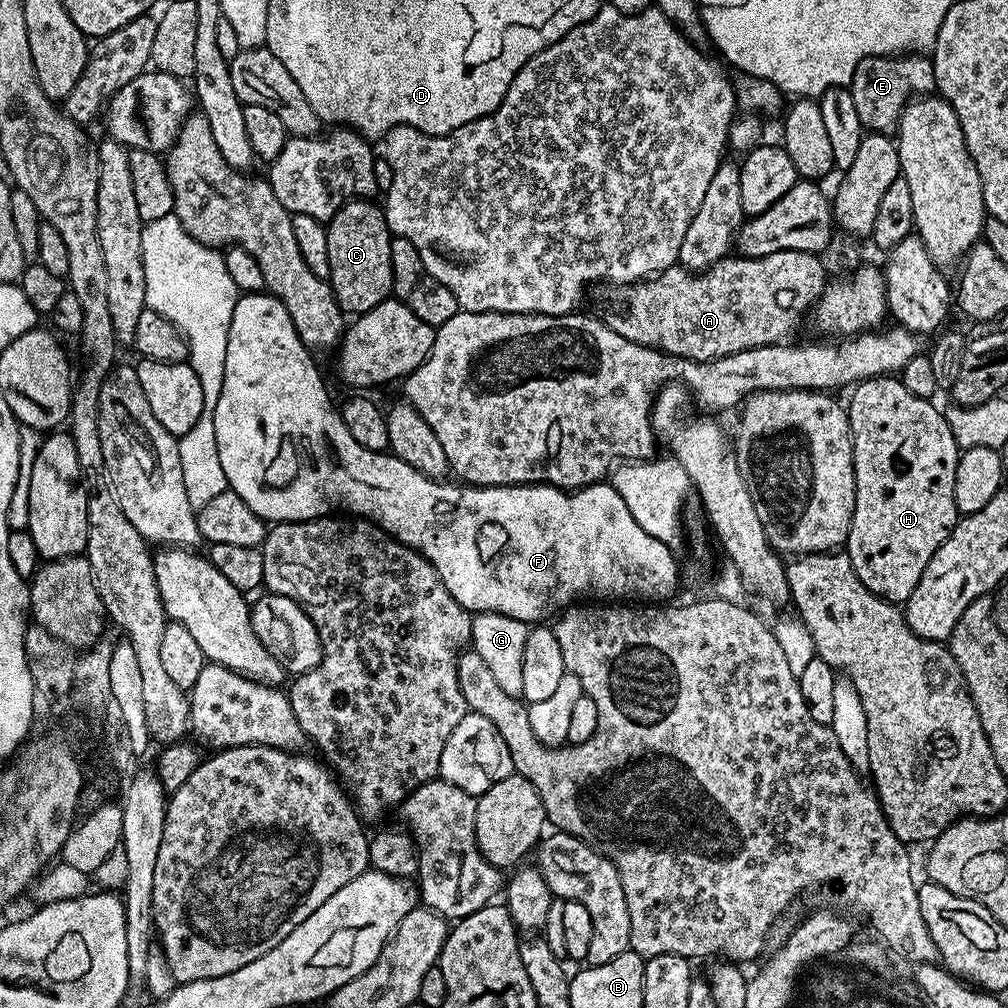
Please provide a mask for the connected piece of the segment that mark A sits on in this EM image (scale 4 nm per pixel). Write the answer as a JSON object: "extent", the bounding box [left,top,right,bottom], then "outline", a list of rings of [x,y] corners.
{"extent":[599,250,826,360],"outline":[[[786,250],[778,254],[766,254],[765,256],[741,256],[733,255],[717,262],[712,268],[704,272],[689,272],[686,268],[673,266],[667,268],[649,279],[638,280],[635,284],[622,284],[611,289],[612,293],[604,300],[599,315],[604,324],[614,330],[614,334],[622,334],[622,338],[630,338],[635,344],[645,344],[648,348],[656,348],[659,352],[666,352],[670,356],[680,356],[683,360],[717,360],[723,356],[733,356],[742,350],[750,350],[767,344],[778,344],[789,339],[788,336],[800,324],[800,319],[809,315],[810,309],[824,293],[826,273],[824,264],[815,252],[799,252],[798,250]]]}

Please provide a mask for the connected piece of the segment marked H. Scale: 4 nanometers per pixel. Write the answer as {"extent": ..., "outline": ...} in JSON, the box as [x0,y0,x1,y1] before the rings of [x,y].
{"extent":[846,374,962,602],"outline":[[[881,374],[871,380],[859,381],[851,392],[846,407],[852,431],[856,505],[846,551],[854,566],[854,574],[862,578],[875,596],[893,602],[907,602],[914,586],[918,586],[918,578],[922,578],[922,570],[926,570],[930,558],[934,558],[938,546],[946,542],[958,521],[955,470],[962,452],[957,447],[945,413],[939,412],[932,400],[910,394],[895,375]]]}

